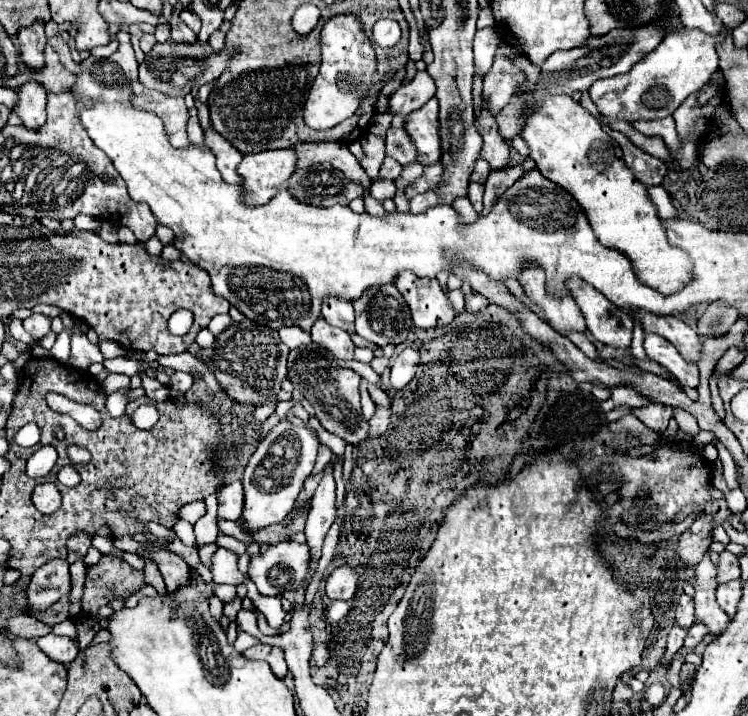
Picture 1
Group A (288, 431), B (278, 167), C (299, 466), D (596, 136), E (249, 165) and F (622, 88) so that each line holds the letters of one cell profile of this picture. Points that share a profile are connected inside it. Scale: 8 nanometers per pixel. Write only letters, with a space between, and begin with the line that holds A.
A C
B E
D
F

